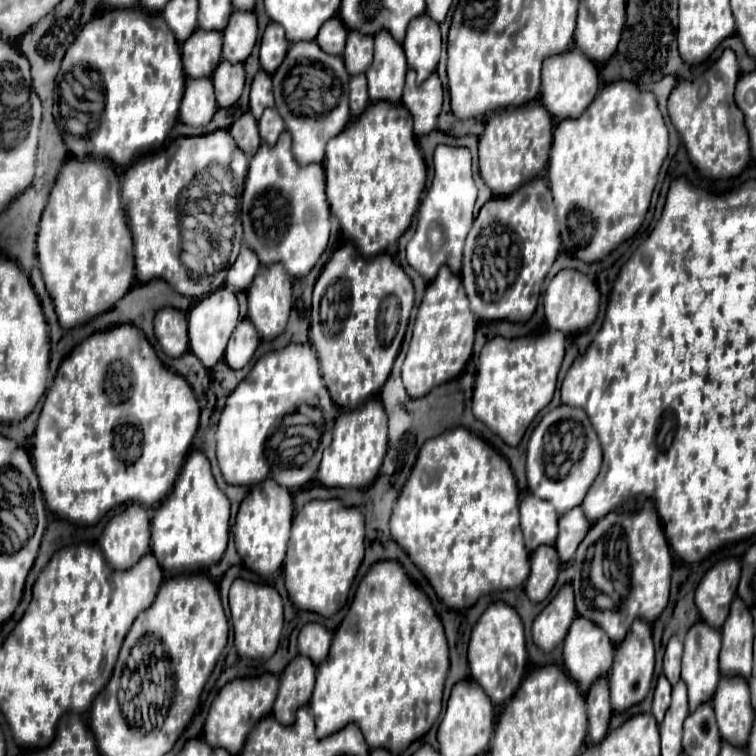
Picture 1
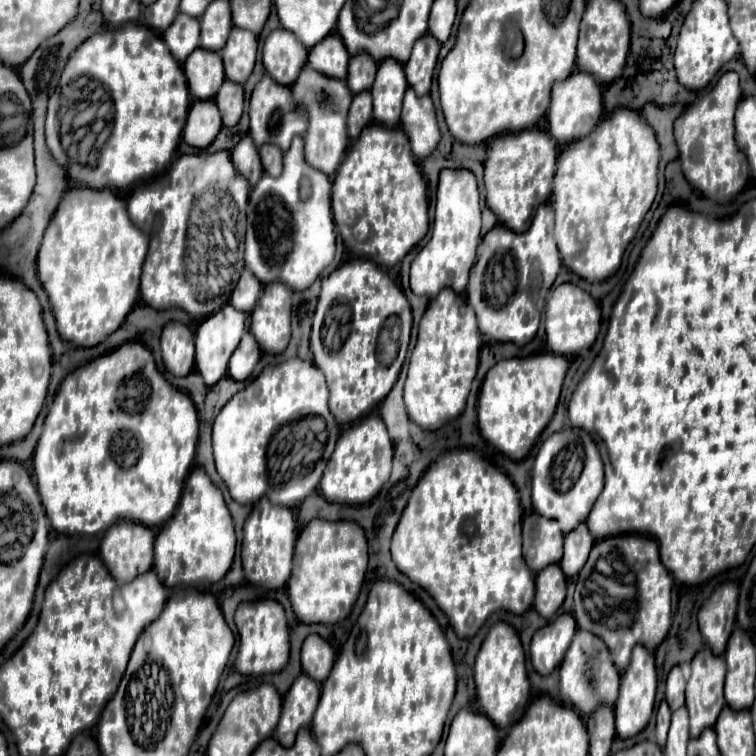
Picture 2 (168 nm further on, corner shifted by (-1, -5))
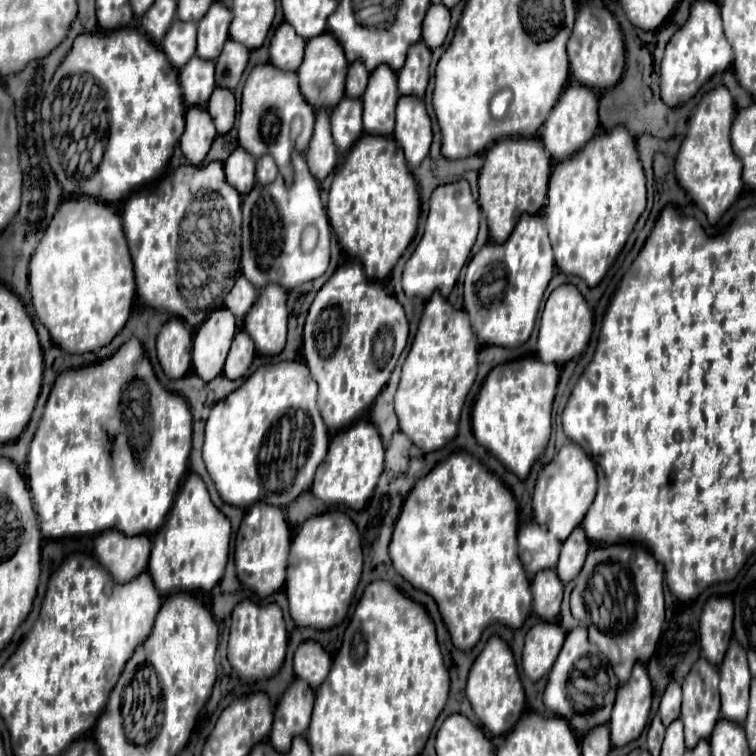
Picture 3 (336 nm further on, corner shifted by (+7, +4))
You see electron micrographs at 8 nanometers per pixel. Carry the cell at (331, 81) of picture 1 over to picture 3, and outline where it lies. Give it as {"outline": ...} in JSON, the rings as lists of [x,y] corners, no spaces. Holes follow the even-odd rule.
{"outline":[[[326,109],[316,111],[316,125],[310,147],[306,151],[306,163],[316,181],[324,181],[336,167],[336,147],[330,135],[330,115]]]}

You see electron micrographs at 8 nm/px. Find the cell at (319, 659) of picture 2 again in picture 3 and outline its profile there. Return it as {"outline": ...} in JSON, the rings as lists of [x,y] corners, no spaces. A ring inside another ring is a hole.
{"outline":[[[306,641],[296,649],[294,655],[294,673],[298,679],[304,679],[312,689],[318,689],[320,683],[328,677],[332,667],[332,657],[316,641]]]}

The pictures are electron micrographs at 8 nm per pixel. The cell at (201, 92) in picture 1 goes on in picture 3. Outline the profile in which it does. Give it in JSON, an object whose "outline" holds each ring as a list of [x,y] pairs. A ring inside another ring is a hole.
{"outline":[[[190,107],[186,111],[186,129],[180,139],[180,149],[190,165],[200,165],[216,137],[214,123],[206,109]]]}

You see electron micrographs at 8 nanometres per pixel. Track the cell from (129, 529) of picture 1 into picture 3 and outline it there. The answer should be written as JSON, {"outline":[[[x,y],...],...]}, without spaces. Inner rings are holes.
{"outline":[[[104,531],[94,539],[96,559],[116,583],[128,583],[146,571],[150,547],[150,537],[126,537],[120,531]]]}

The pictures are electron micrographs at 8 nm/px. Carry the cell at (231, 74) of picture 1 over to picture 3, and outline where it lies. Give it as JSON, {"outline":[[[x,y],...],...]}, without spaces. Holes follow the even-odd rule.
{"outline":[[[216,87],[206,109],[208,109],[208,115],[212,115],[218,135],[226,135],[236,121],[236,101],[232,91]]]}

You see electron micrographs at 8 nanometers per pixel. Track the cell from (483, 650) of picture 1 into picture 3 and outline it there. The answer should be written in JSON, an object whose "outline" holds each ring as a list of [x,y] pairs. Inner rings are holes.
{"outline":[[[490,637],[480,657],[474,661],[468,675],[466,697],[476,713],[478,723],[494,737],[510,733],[524,713],[524,689],[516,671],[516,663],[510,647],[500,637]]]}

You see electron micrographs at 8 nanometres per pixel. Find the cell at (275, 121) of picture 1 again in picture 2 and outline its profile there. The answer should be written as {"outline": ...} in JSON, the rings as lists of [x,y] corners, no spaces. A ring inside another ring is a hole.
{"outline":[[[262,144],[260,146],[260,158],[262,166],[270,176],[280,176],[282,172],[282,150],[274,144]]]}

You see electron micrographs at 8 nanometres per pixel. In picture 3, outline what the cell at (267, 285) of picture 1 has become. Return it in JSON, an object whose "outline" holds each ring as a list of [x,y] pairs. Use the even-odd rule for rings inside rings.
{"outline":[[[268,285],[244,319],[244,331],[252,335],[256,351],[278,355],[286,345],[286,293],[278,285]]]}

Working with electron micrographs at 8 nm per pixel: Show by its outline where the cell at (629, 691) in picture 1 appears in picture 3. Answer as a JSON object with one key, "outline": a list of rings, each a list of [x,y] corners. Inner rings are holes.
{"outline":[[[636,663],[630,681],[622,685],[616,695],[610,719],[610,735],[614,747],[624,747],[640,737],[640,733],[648,723],[650,705],[652,705],[652,687],[648,673],[642,663]]]}

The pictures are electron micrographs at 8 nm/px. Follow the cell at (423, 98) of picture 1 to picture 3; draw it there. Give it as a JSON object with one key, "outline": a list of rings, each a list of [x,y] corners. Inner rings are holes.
{"outline":[[[400,97],[394,139],[404,149],[410,167],[418,167],[424,161],[432,145],[432,123],[422,99]]]}

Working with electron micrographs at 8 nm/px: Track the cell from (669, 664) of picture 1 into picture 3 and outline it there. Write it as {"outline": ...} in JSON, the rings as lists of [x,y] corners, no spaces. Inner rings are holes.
{"outline":[[[670,683],[666,693],[662,695],[662,703],[660,703],[660,717],[664,727],[668,727],[668,723],[672,723],[672,719],[680,717],[680,703],[682,703],[682,691],[678,683]]]}

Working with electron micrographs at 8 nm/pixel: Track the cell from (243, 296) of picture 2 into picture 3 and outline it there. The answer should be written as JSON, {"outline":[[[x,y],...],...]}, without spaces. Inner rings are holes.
{"outline":[[[240,275],[232,287],[232,291],[228,293],[224,305],[226,309],[230,309],[236,315],[236,323],[238,327],[242,327],[244,323],[244,315],[248,315],[248,311],[252,309],[252,303],[256,301],[256,287],[252,287],[252,283],[248,283],[248,279],[244,279],[244,275]]]}

